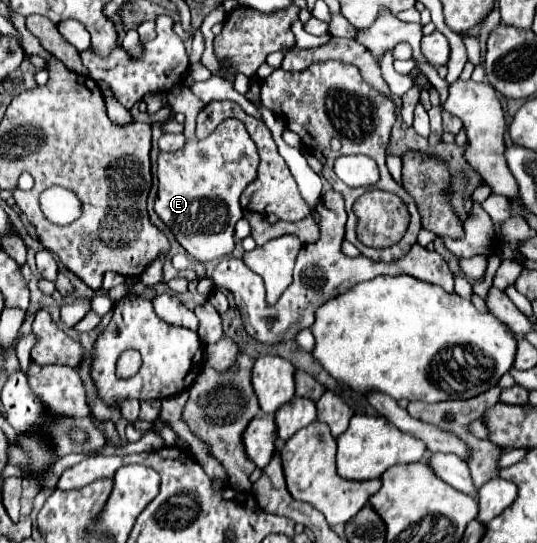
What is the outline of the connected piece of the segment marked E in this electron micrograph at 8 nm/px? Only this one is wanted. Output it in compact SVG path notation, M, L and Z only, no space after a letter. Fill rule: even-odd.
M188 86L172 88L172 92L168 92L168 104L172 106L172 112L186 112L184 134L188 142L178 152L160 152L154 210L172 230L188 256L192 256L196 262L210 262L228 256L234 250L234 226L244 216L240 194L248 182L256 178L258 150L244 124L233 118L222 122L206 140L196 140L194 128L200 112L200 100L190 92Z

